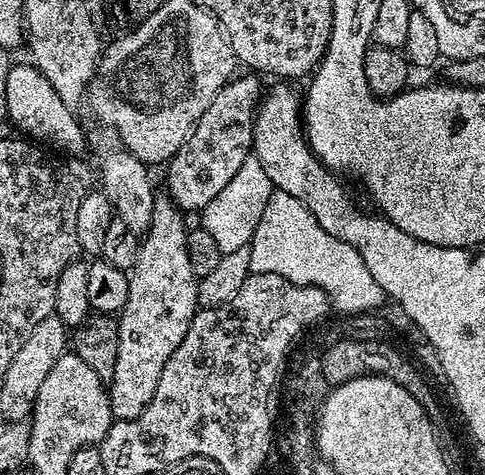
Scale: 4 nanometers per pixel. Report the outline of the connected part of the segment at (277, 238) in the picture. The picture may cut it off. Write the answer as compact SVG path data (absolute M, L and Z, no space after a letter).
M274 190L251 239L251 274L275 274L298 286L315 286L330 297L333 309L364 314L383 305L380 284L372 280L372 272L364 264L360 252L344 240L324 232L320 224L304 208L296 196Z

